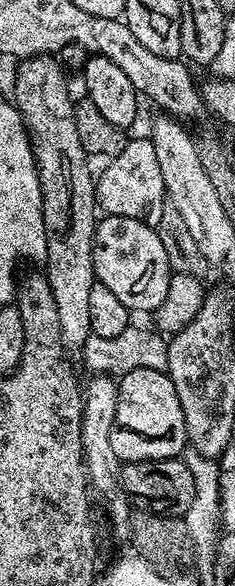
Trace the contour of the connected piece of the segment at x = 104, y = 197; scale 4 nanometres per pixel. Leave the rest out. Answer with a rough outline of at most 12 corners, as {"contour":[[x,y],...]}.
{"contour":[[128,139],[95,180],[109,216],[158,226],[167,192],[150,139]]}

